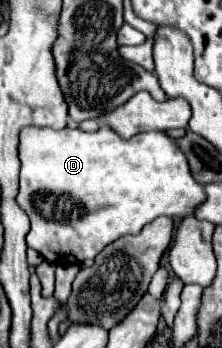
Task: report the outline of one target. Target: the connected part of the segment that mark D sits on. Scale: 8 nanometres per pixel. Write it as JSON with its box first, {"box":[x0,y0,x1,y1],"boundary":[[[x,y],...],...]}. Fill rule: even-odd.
{"box":[16,123,206,265],"boundary":[[[104,123],[94,133],[84,133],[82,129],[70,127],[60,131],[46,127],[26,127],[20,133],[20,162],[20,191],[16,201],[32,223],[26,241],[28,247],[36,249],[46,261],[54,265],[94,259],[108,243],[116,241],[118,237],[138,233],[146,223],[160,215],[172,219],[188,217],[206,199],[204,187],[192,177],[186,155],[176,147],[176,141],[162,131],[146,131],[130,139],[122,139],[112,127]],[[40,195],[66,195],[70,201],[78,203],[80,209],[66,213],[66,217],[42,217],[34,205],[34,199]]]}

